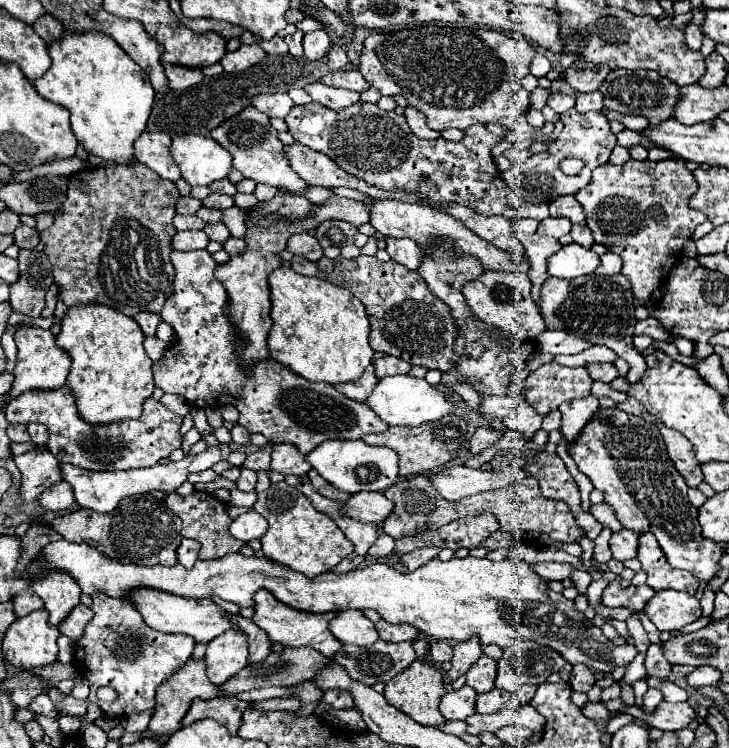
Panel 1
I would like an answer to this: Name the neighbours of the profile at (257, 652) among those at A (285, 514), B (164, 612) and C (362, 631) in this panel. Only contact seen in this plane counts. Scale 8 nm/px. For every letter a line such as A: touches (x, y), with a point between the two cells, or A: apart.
A: apart
B: touches (231, 620)
C: apart

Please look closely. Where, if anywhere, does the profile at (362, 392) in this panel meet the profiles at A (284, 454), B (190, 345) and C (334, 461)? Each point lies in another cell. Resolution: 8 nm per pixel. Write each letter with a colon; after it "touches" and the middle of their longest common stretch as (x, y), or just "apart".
A: apart
B: touches (347, 396)
C: apart

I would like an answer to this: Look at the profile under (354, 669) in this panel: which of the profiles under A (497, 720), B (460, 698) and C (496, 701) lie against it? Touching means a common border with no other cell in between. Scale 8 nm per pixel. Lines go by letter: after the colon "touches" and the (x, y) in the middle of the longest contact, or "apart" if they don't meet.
A: apart
B: apart
C: apart

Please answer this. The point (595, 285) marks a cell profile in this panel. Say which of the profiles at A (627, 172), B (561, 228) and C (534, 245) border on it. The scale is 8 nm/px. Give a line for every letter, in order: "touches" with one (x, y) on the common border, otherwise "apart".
A: touches (630, 283)
B: apart
C: touches (540, 290)

